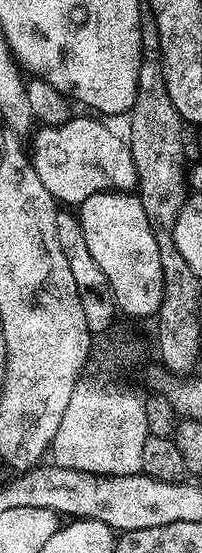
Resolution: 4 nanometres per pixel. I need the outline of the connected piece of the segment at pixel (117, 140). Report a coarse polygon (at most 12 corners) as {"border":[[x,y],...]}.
{"border":[[76,115],[41,128],[32,165],[57,202],[137,188],[129,142]]}

